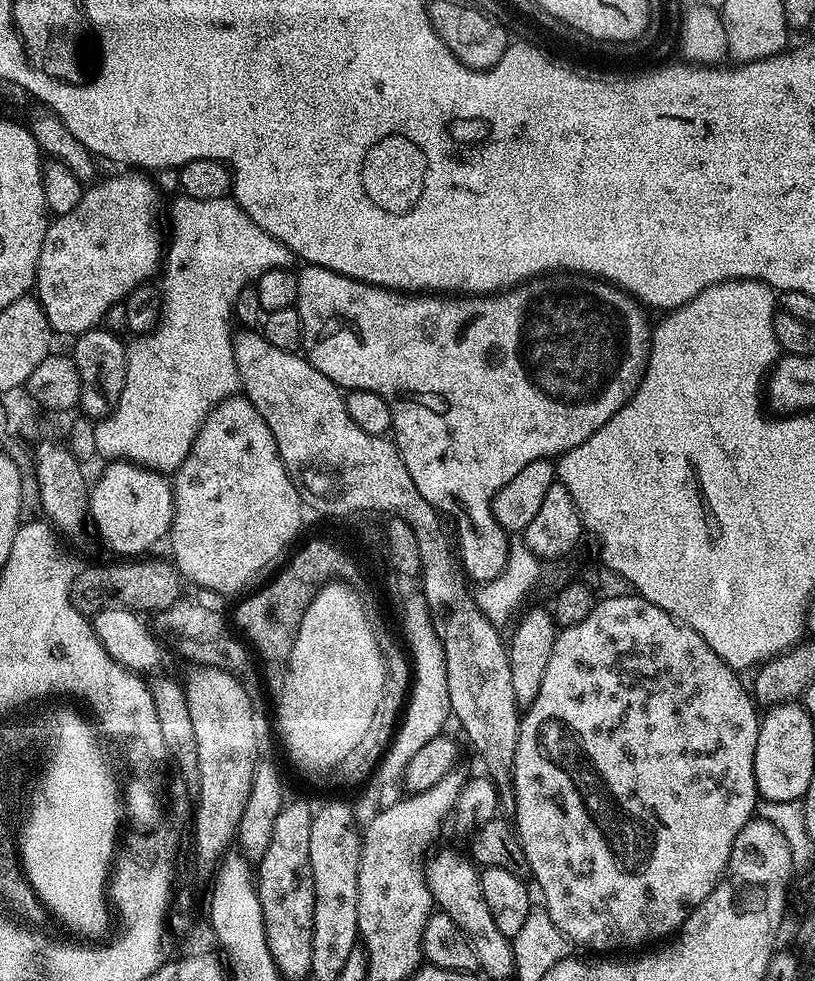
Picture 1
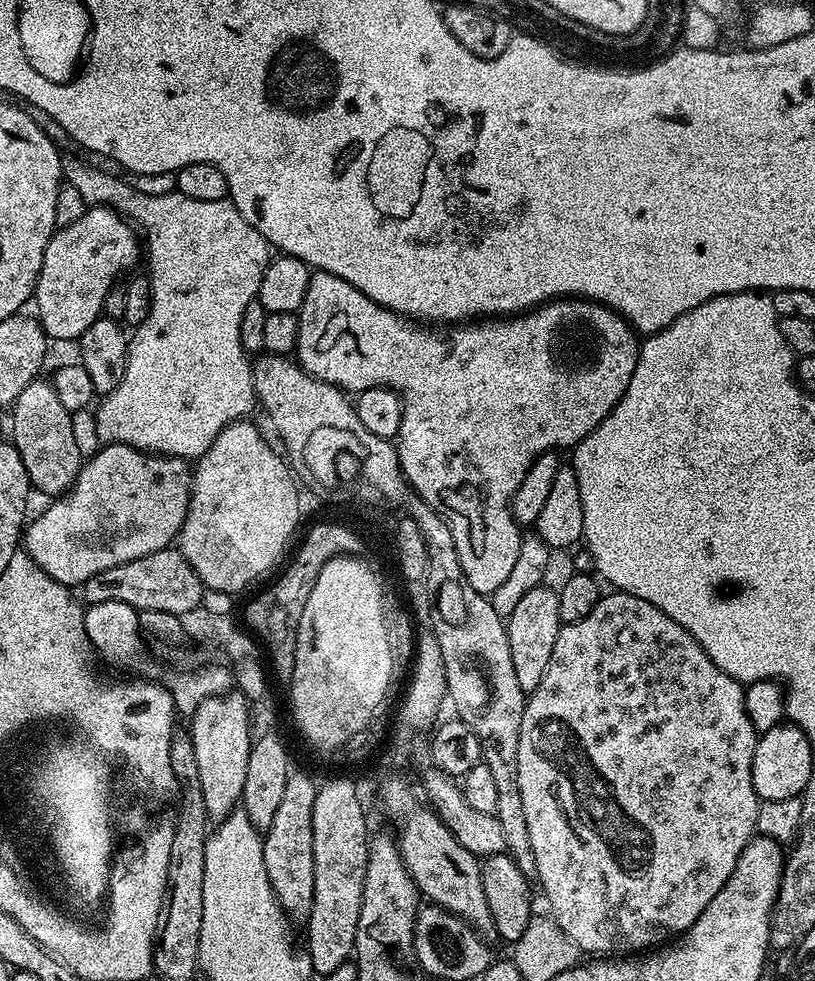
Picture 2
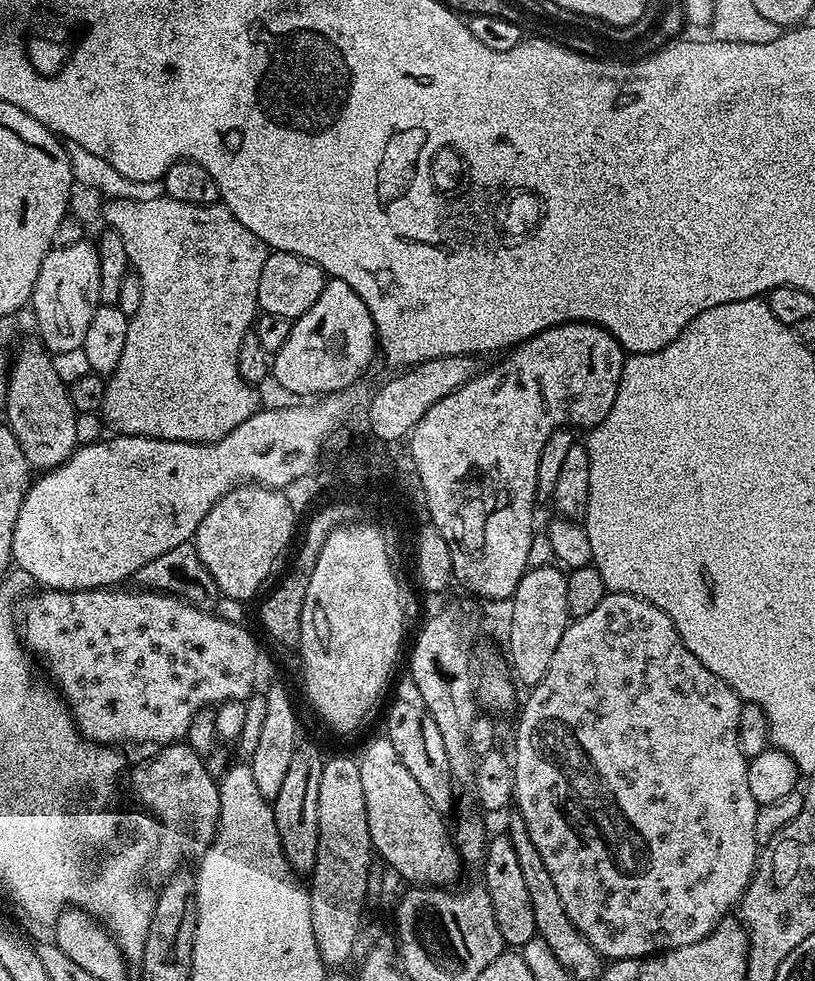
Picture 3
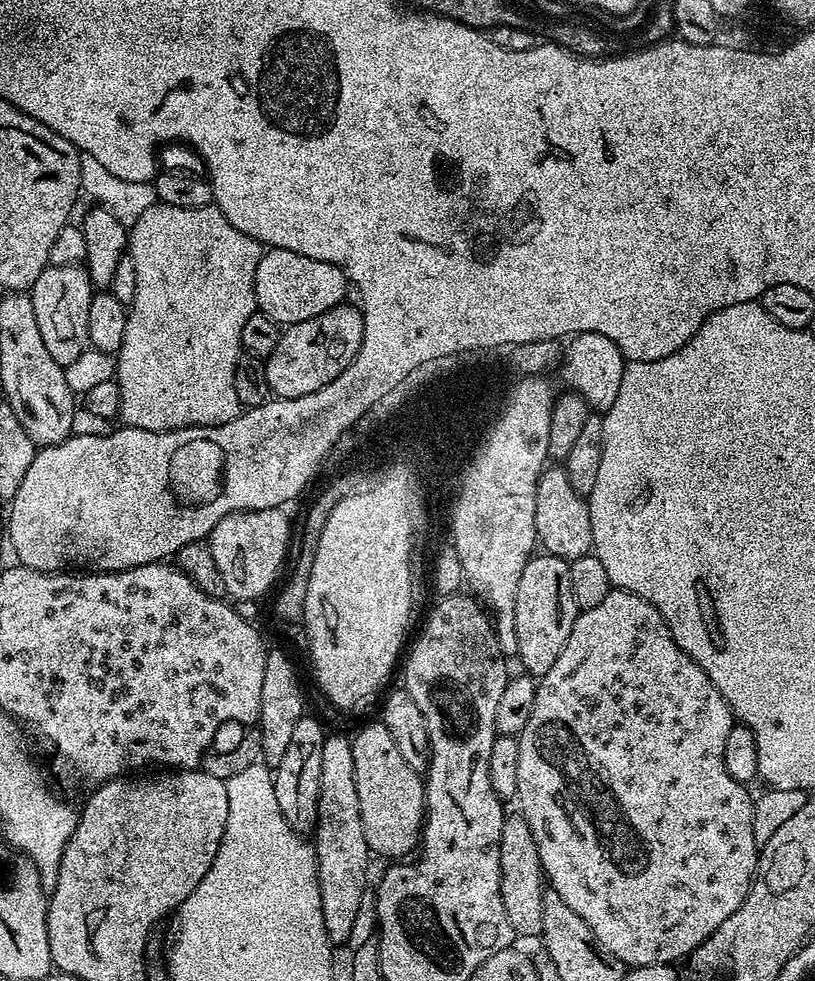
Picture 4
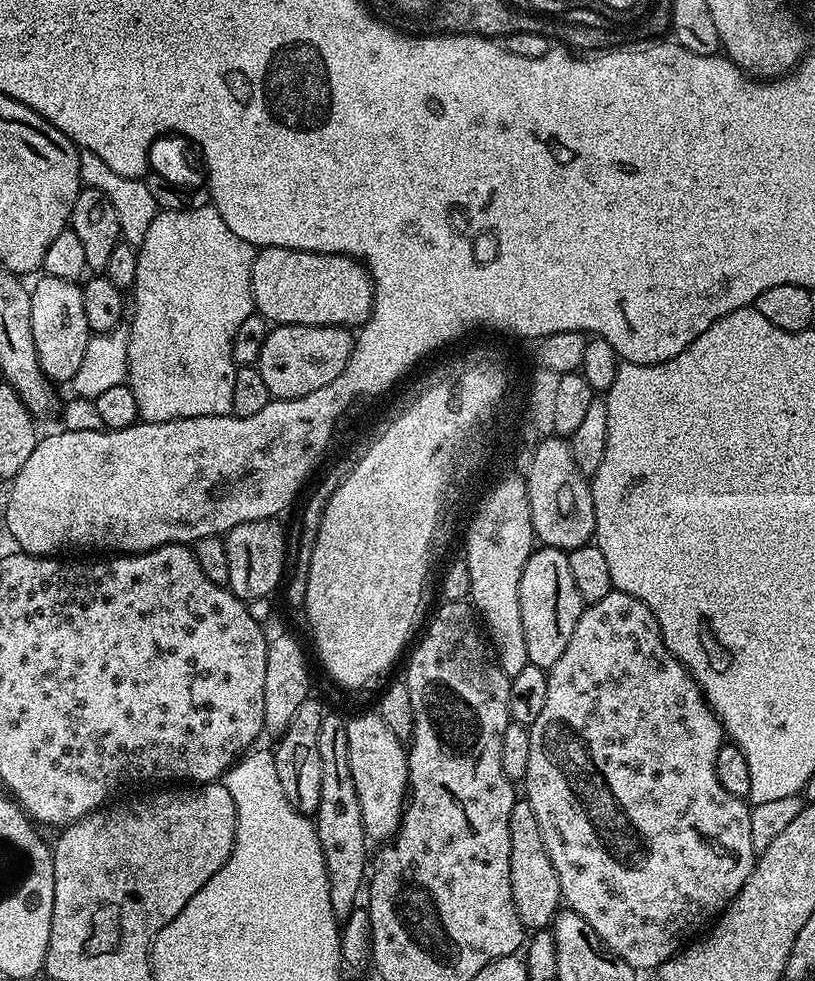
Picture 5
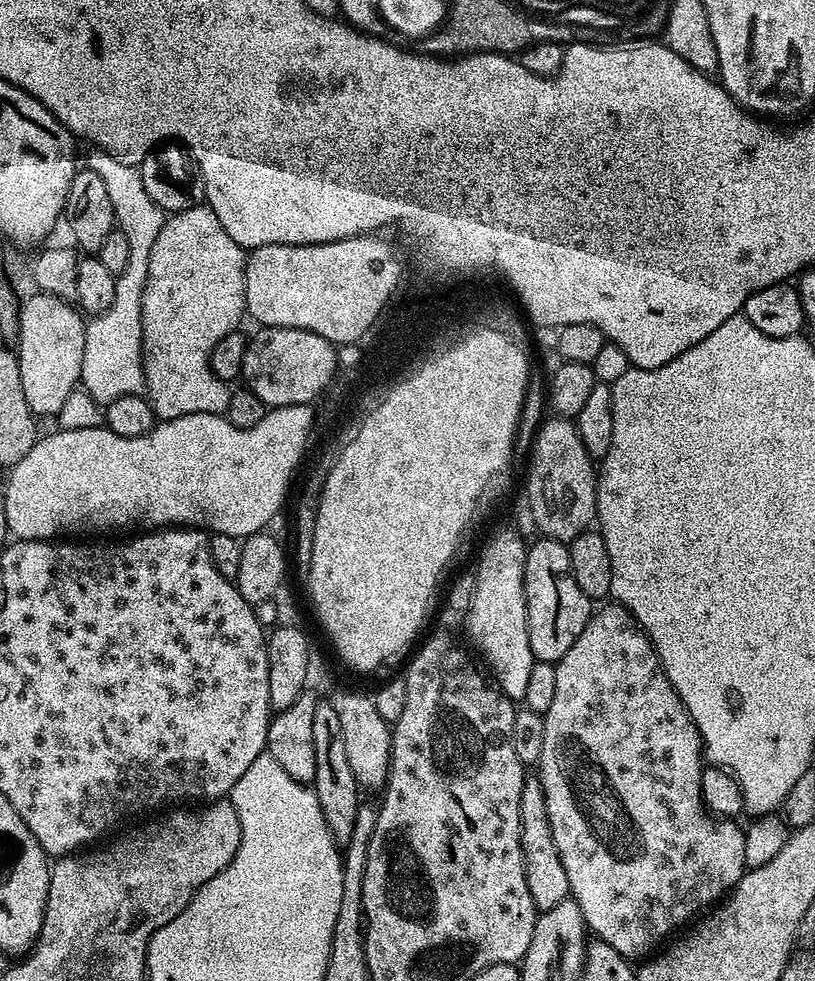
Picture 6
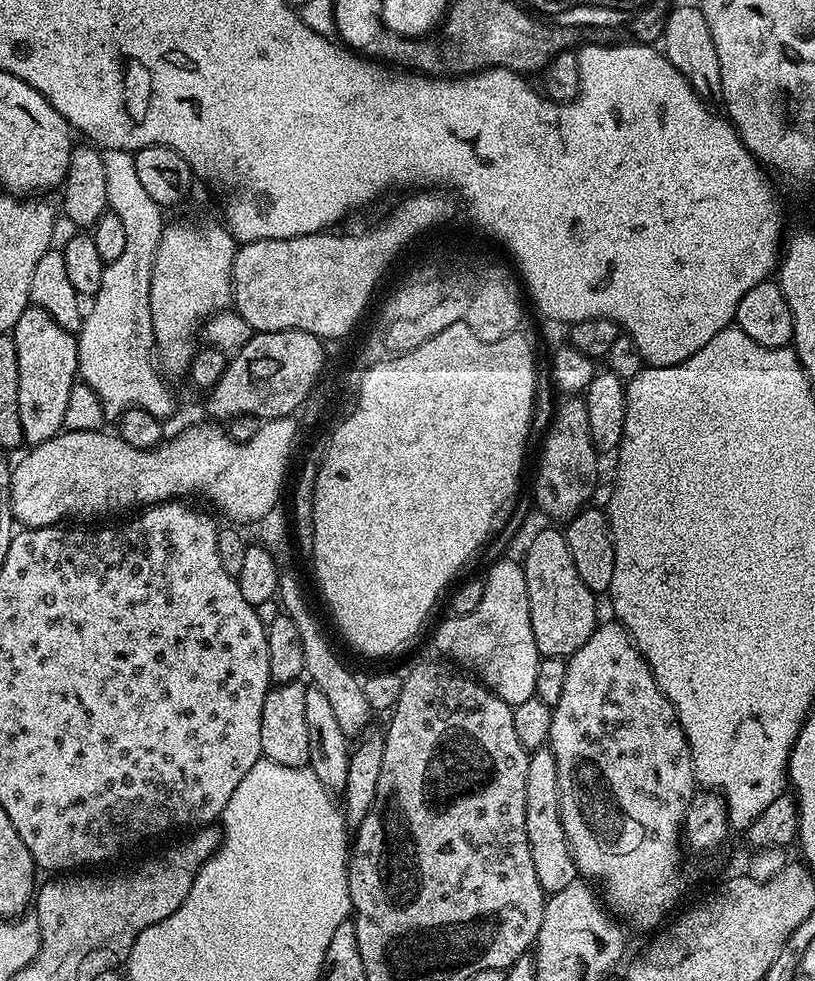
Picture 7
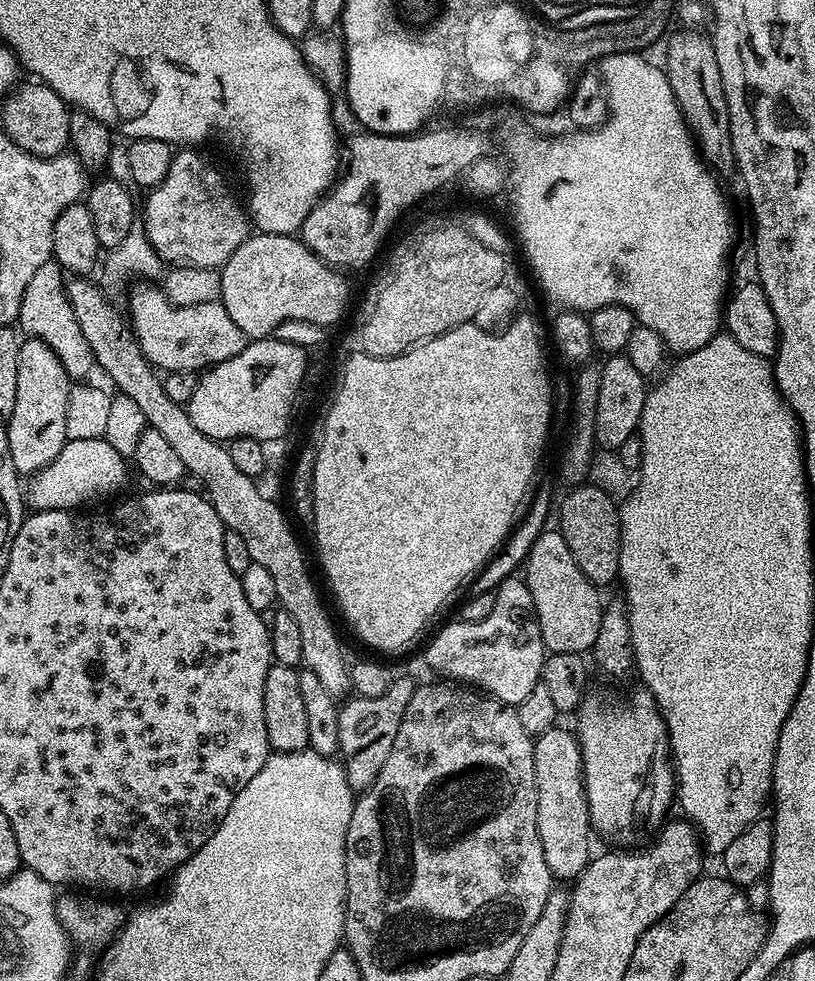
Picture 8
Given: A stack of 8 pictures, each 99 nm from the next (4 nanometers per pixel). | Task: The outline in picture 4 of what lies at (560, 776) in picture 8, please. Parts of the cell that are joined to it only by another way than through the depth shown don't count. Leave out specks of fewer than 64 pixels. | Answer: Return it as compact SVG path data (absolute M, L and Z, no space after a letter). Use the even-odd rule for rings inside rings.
M522 814L505 815L500 839L500 885L502 886L502 906L506 906L506 918L517 937L541 935L542 898L546 889L544 867L538 858L538 846L530 826Z

